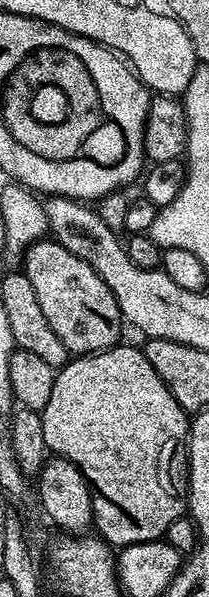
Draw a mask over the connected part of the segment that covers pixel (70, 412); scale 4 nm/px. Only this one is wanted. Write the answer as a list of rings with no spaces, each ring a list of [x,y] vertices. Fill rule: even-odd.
[[[118,343],[112,349],[105,349],[102,353],[90,353],[88,355],[74,356],[61,369],[55,373],[55,387],[51,387],[51,399],[47,399],[47,407],[40,410],[41,426],[43,427],[43,439],[47,439],[49,453],[58,457],[65,457],[71,463],[79,467],[85,481],[89,484],[89,491],[93,495],[93,525],[102,541],[113,547],[124,547],[143,543],[144,541],[159,541],[166,536],[165,532],[187,513],[187,466],[189,463],[189,427],[190,414],[175,401],[175,395],[159,379],[155,367],[147,363],[147,355],[144,348]]]

